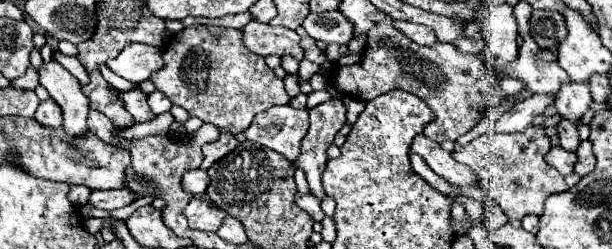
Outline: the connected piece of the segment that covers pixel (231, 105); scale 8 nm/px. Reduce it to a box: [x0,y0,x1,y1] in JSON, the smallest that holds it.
[150,26,288,134]

